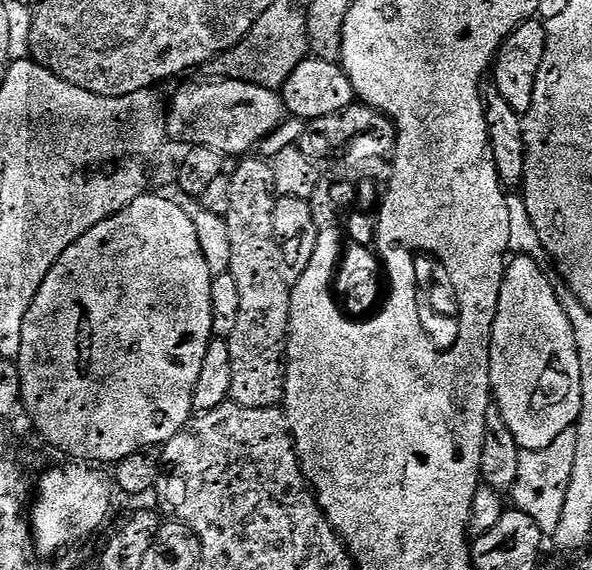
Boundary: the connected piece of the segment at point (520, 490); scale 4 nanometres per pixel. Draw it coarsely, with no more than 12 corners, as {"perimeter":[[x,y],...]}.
{"perimeter":[[574,428],[518,462],[512,506],[554,536],[575,460]]}

